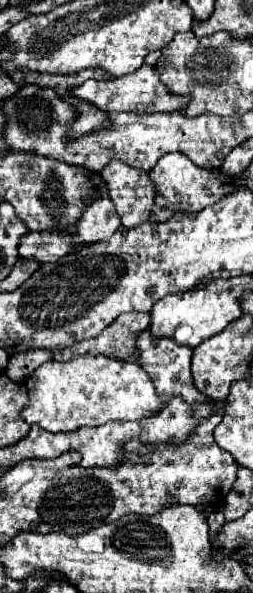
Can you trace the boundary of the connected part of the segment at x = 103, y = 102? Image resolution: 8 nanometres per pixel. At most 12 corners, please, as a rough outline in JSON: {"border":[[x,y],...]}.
{"border":[[154,66],[114,80],[86,80],[74,96],[104,112],[174,112]]}

